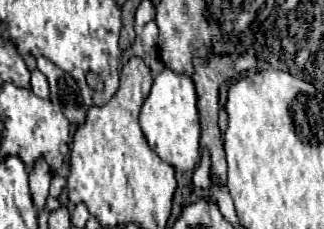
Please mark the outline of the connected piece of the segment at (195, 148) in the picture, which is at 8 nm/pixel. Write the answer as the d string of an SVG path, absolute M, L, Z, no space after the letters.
M163 69L155 75L153 87L141 105L141 129L147 137L151 149L179 171L193 171L199 163L199 113L197 113L197 93L193 79L187 75L177 75L171 69Z

